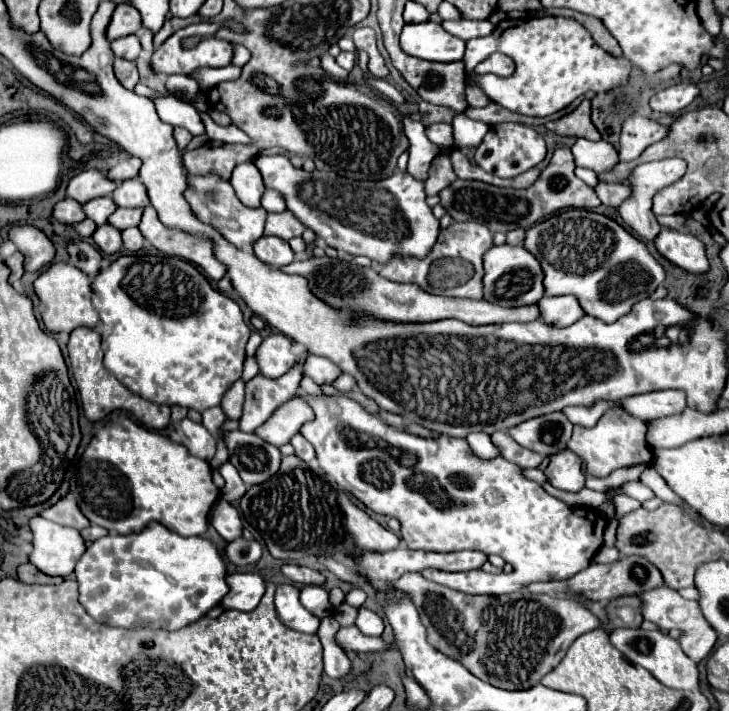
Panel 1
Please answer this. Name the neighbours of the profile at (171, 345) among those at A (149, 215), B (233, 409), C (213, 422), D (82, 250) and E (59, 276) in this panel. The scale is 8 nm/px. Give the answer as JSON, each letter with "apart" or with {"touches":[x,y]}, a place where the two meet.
{"A":{"touches":[190,263]},"B":{"touches":[226,390]},"C":{"touches":[209,407]},"D":{"touches":[99,271]},"E":{"touches":[93,305]}}

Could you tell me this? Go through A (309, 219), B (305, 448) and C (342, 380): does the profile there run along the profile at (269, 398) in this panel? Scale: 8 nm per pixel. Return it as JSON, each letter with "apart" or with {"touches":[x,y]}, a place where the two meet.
{"A":"apart","B":"apart","C":"apart"}

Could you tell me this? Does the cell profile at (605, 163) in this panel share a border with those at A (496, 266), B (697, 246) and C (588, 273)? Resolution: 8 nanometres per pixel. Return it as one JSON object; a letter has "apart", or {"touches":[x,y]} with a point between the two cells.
{"A":"apart","B":"apart","C":"apart"}

